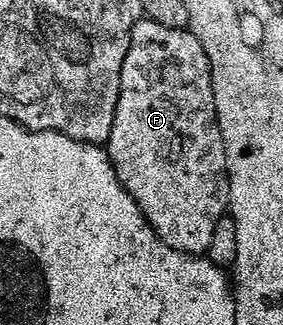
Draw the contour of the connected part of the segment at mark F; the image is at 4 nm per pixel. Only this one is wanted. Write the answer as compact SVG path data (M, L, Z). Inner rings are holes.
M146 17L135 25L135 29L131 33L131 49L127 53L127 61L123 61L119 105L115 109L115 125L111 129L107 150L119 181L125 186L127 193L131 193L131 197L135 197L139 209L145 214L158 237L167 245L171 245L171 249L184 255L208 256L211 241L215 238L215 229L219 229L219 221L223 221L229 215L229 158L215 109L213 67L209 63L203 45L193 36L192 31L171 29Z

